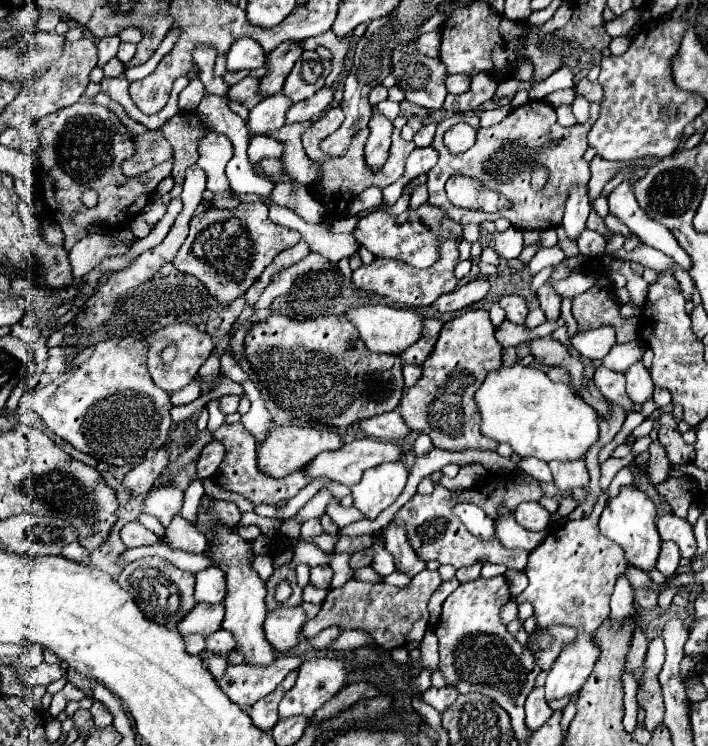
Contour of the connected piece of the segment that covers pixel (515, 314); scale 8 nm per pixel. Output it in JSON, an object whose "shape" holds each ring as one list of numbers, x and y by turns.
{"shape":[[504,296,504,298,500,298,498,304,506,312,506,320,510,320,514,324,524,324,526,314,528,314,524,298,520,298,520,296]]}

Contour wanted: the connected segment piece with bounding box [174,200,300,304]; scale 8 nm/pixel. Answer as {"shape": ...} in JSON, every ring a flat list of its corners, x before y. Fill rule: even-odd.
{"shape":[[246,202,236,212,206,210,190,220,190,234,182,244,174,266,180,272,192,274,208,288,220,302,232,302,242,296,262,270,286,248,300,242,300,234,292,228,280,226,268,218,264,202]]}

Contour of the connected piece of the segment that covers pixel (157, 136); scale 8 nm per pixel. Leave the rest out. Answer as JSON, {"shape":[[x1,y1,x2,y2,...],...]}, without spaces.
{"shape":[[150,130,150,132,142,132,142,134,128,132,128,134,136,146,136,154,122,162,124,176,136,178,136,176,148,172,150,168,158,166,160,162,166,162,172,158,172,146,160,130]]}

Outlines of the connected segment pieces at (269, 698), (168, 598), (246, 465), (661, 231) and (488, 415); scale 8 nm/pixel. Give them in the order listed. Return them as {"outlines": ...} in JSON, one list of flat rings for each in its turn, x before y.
{"outlines":[[[296,670,290,672,290,674,274,688,274,692,266,694,266,696,260,698,256,704,252,704,252,708,250,708,250,718,252,718,254,726,258,726,260,730,270,730,270,728,274,728,274,724,276,724,278,718,280,718,280,716,278,716,278,704,280,704,282,696,294,686,296,676,298,676]],[[150,556,150,558,140,558,136,562,130,562,124,566,122,574,118,576,118,584,128,590,136,602,138,608,144,610,144,616,150,620,174,628,184,612,192,608,194,602,194,584,196,576,192,572,184,572,176,566,172,566,168,560]],[[242,422,222,424,216,430,214,438,220,440,224,444,224,448,226,448,226,458,220,464,218,472,212,476,214,482,218,482,220,486,224,486,226,490,242,494,244,498,248,498,254,504,266,502,266,504,274,506,280,500,290,500,290,498,294,498,298,494,298,490,302,490,310,482,310,478,304,472,294,472,294,474,284,476,284,478,272,478,272,476,262,474,258,470,258,466,256,466,256,442,254,442,252,434,242,426]],[[622,182,616,190,612,190,612,194,608,196,608,206,610,206,610,212,618,216,646,246,652,246,664,252,666,256,674,258,676,264,688,270,688,254,680,248,680,244,668,232,668,228,664,228,662,224,656,224,644,214,644,210,636,204,636,198,628,182]],[[516,362,510,368,500,368,492,372,476,392,476,402,482,414,480,428,488,438,496,442,508,442,518,456,536,456,544,462,550,460,580,460,598,440,598,412,588,406,568,384,554,384,542,368,522,366]]]}

